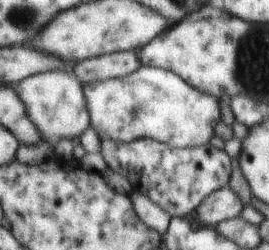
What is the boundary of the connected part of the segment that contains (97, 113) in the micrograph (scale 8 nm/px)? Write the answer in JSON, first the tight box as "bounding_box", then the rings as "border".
{"bounding_box":[83,65,227,148],"border":[[[152,65],[144,66],[127,76],[84,82],[83,88],[90,112],[91,128],[100,138],[110,138],[121,144],[130,144],[131,141],[146,137],[170,144],[173,148],[208,144],[212,135],[215,135],[215,125],[220,121],[220,101],[227,101],[227,98],[217,98],[196,89],[172,70]]]}

